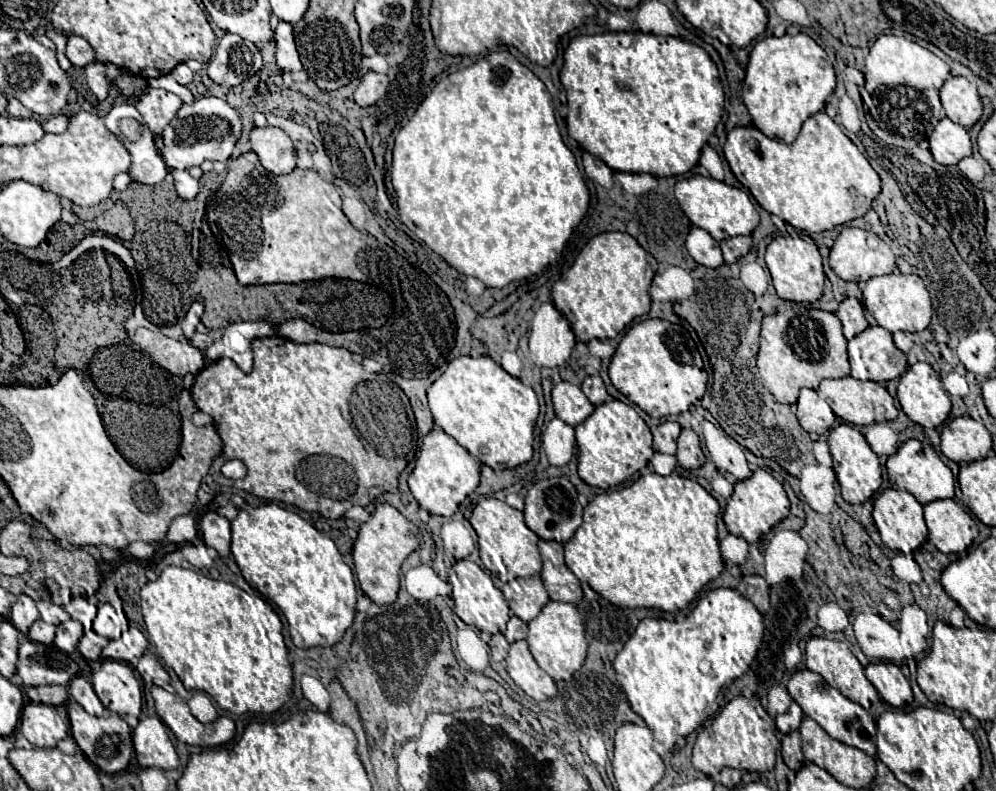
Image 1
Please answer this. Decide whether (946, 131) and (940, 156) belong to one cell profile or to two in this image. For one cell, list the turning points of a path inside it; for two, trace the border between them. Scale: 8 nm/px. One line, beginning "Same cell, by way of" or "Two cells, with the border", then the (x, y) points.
Same cell, by way of (941, 142)

